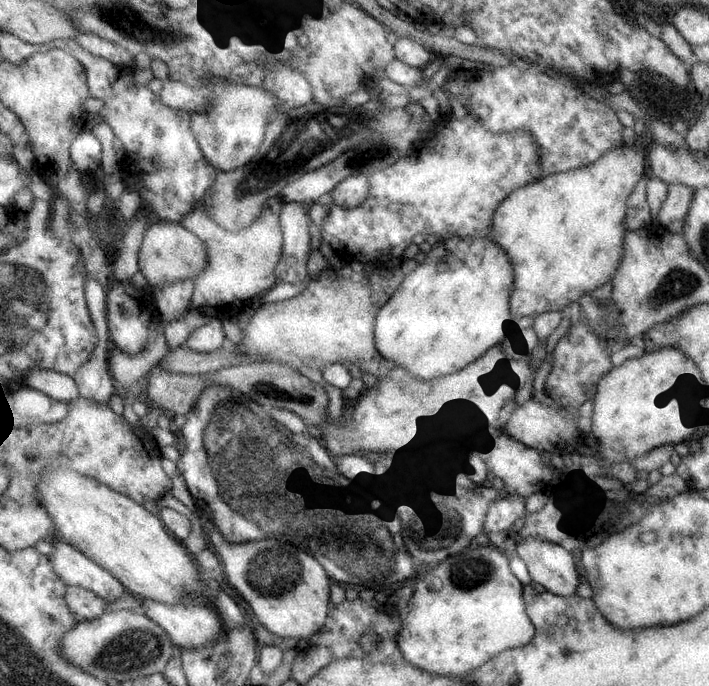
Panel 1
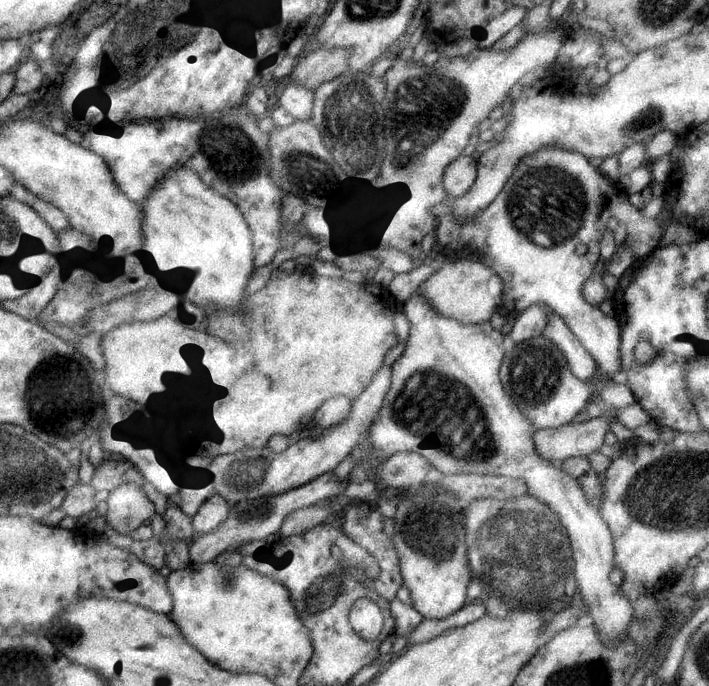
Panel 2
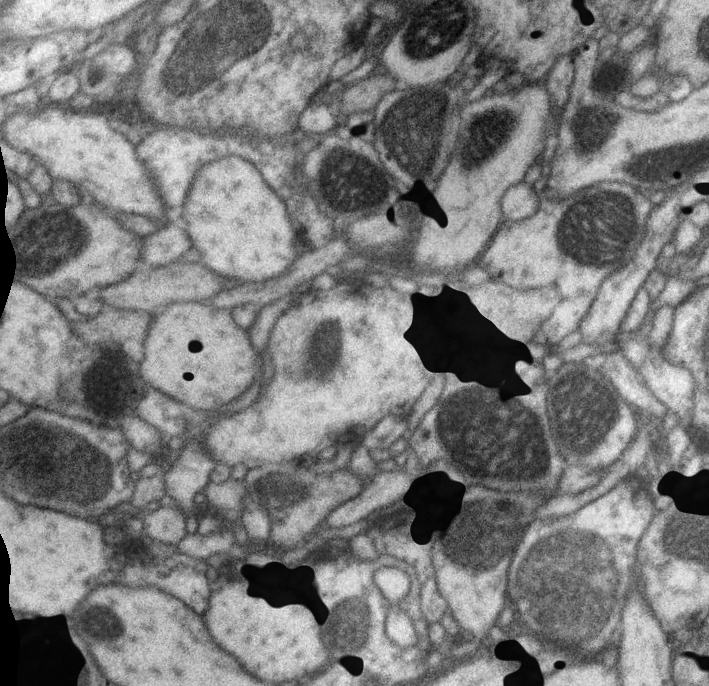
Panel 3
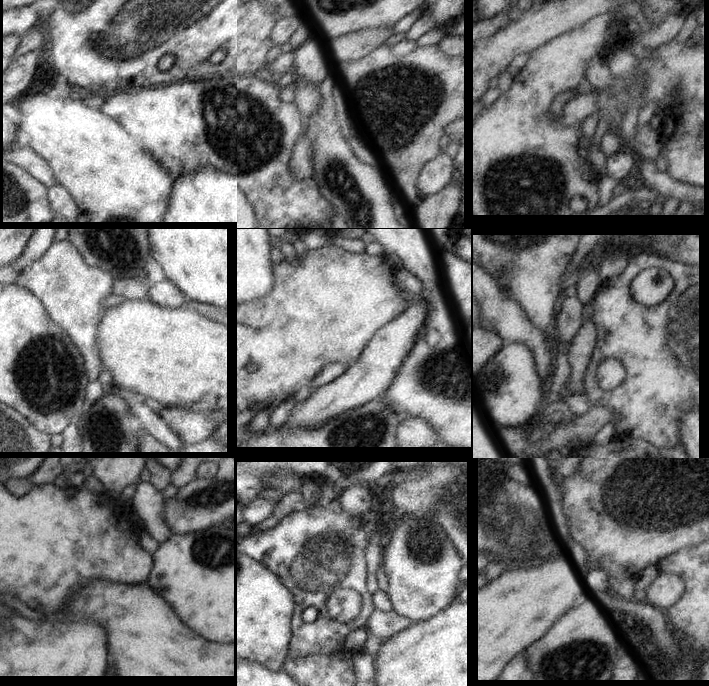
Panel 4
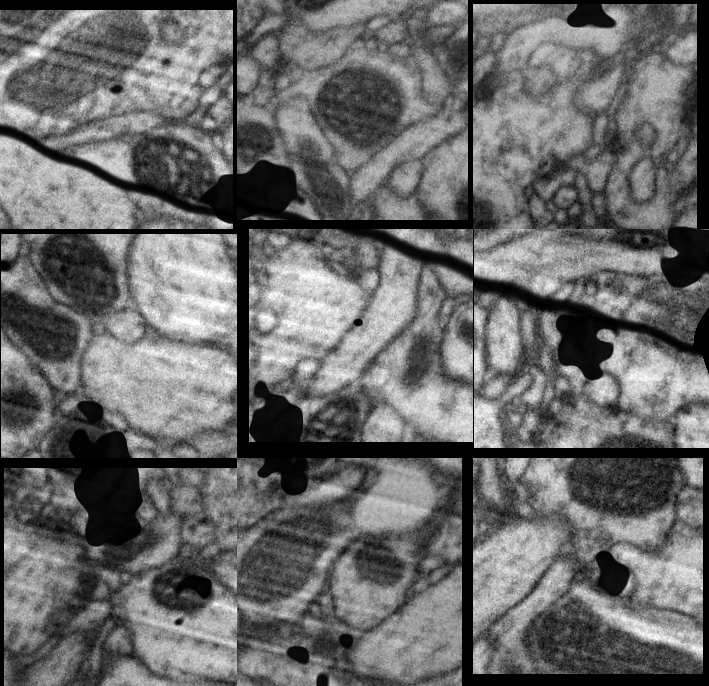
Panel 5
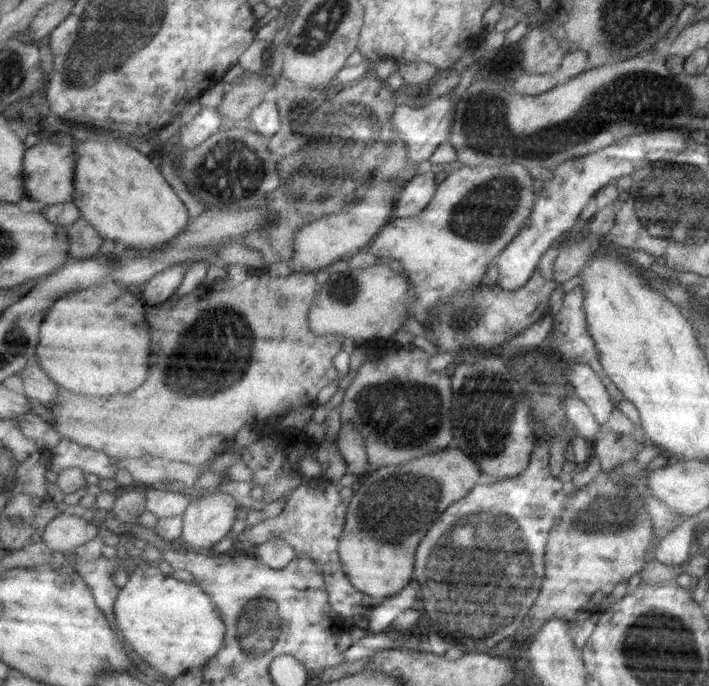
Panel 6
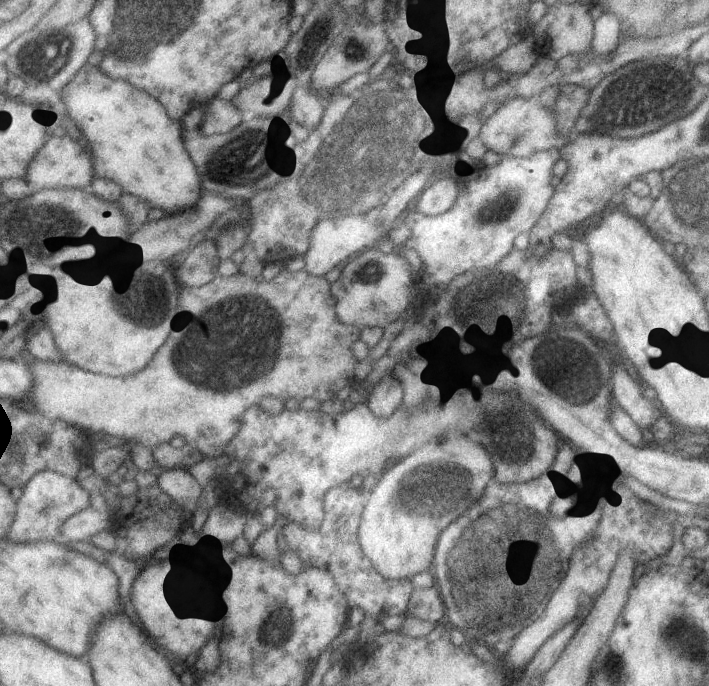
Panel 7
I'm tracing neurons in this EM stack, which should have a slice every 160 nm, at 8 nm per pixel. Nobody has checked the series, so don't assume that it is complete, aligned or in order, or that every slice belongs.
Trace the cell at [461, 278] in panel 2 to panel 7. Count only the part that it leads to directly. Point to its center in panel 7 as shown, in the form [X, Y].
[373, 290]

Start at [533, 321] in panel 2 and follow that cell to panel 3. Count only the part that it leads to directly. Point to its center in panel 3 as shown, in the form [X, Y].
[614, 297]

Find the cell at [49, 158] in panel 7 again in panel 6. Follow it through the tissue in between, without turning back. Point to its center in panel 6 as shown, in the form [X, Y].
[48, 167]

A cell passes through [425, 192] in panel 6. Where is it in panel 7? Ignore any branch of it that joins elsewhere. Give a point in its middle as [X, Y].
[440, 196]

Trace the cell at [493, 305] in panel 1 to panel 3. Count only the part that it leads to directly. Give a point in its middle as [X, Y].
[242, 229]

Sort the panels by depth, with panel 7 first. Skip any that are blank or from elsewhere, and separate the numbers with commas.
7, 6, 3, 2, 4, 5, 1

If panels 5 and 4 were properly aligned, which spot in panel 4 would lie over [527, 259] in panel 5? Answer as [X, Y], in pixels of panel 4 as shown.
[559, 254]

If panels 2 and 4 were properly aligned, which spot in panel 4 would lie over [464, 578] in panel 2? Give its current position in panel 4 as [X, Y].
[444, 571]

